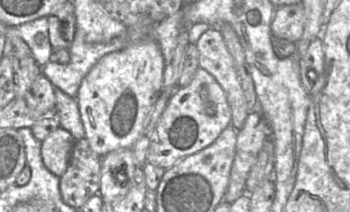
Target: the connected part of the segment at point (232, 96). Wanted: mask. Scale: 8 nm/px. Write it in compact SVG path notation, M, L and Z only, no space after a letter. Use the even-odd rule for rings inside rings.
M210 27L200 36L196 47L199 52L200 68L207 70L225 92L231 110L231 125L237 130L241 129L250 112L233 57L222 33L218 28Z

